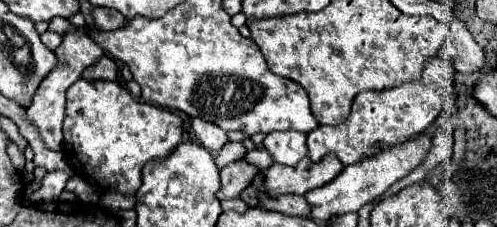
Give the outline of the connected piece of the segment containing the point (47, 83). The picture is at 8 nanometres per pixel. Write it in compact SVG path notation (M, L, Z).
M79 28L77 32L67 32L67 36L63 36L63 42L55 48L55 56L57 56L57 66L45 76L45 80L39 84L39 90L33 98L33 104L27 108L27 116L33 120L33 124L39 128L47 148L63 152L63 134L61 134L61 124L65 118L65 92L67 88L77 82L81 78L81 72L91 66L95 60L99 60L103 56L103 48L83 30Z

